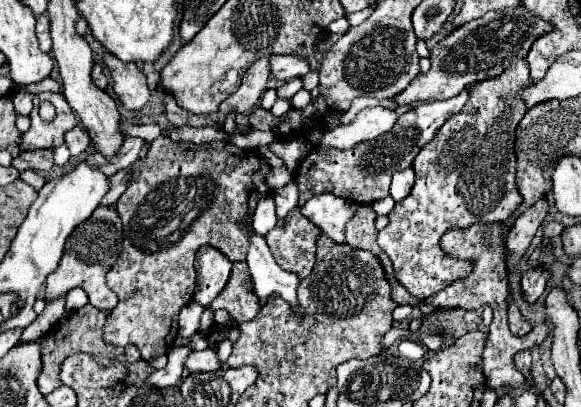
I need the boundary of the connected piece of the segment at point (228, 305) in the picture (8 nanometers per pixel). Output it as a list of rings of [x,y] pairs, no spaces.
[[[233,263],[229,283],[219,293],[209,307],[213,311],[225,309],[237,323],[251,321],[259,311],[259,297],[245,283],[251,281],[251,273],[245,263]]]

